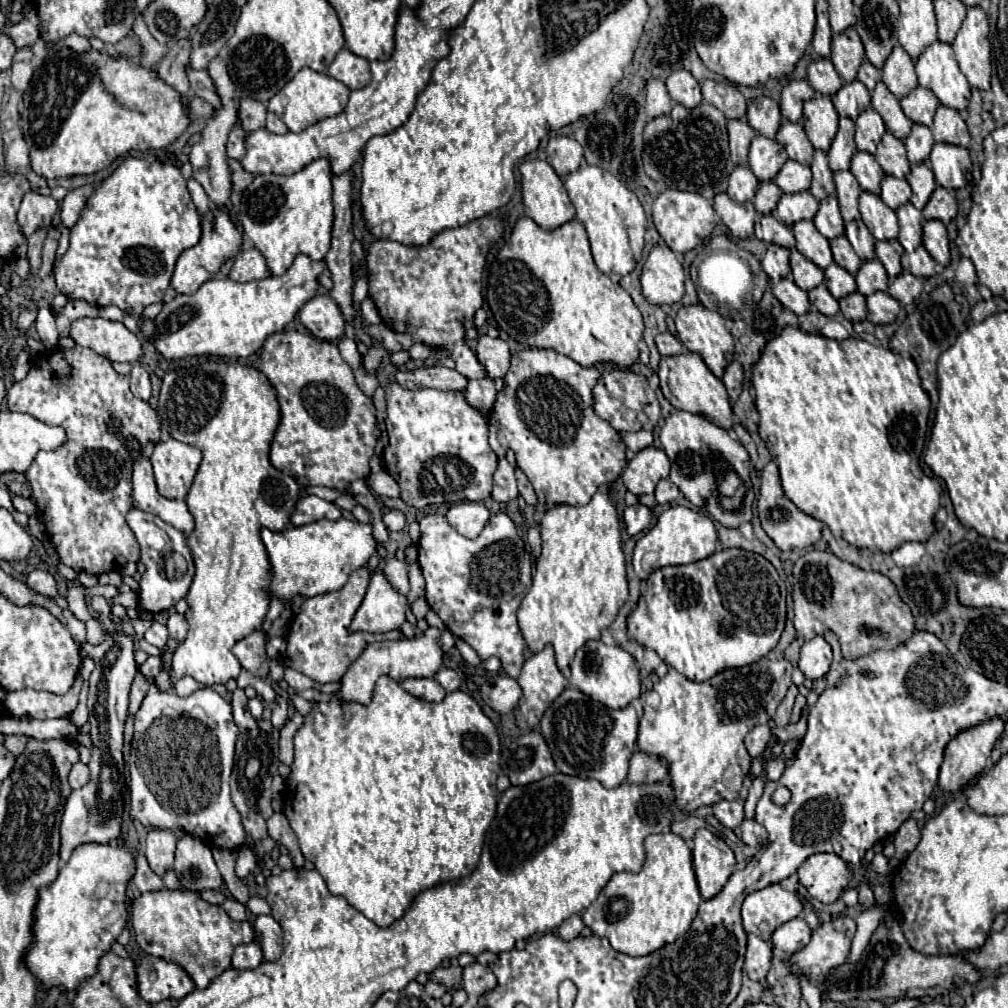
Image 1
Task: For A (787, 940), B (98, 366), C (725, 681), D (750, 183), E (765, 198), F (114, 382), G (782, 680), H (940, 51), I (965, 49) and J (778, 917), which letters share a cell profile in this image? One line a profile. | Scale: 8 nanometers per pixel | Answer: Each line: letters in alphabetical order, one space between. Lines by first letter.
A
B F
C G
D
E
H
I
J

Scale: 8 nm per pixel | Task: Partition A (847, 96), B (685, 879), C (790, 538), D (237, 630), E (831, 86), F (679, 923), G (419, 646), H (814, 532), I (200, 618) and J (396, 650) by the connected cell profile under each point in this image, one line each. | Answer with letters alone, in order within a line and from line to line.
A
B F
C H
D I
E
G J

